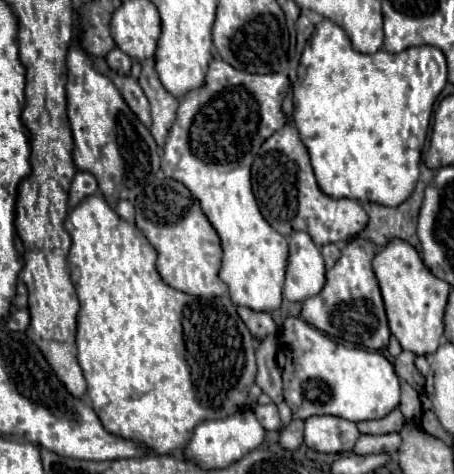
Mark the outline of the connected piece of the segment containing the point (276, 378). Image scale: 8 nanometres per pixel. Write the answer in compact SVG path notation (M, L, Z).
M271 334L257 348L257 386L275 402L283 402L281 392L281 370L275 364L277 352L277 336Z

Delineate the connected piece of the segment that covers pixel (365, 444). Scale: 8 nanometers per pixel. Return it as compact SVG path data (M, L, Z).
M363 434L357 440L353 452L355 454L395 454L399 444L401 444L399 434L383 434L383 436Z

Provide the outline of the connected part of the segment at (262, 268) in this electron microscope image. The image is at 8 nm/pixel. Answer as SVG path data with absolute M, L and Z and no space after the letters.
M211 60L205 86L199 88L199 92L189 92L181 100L177 120L169 130L161 160L165 176L175 178L189 188L189 192L199 200L203 214L217 230L223 248L219 278L229 286L233 304L247 306L257 312L273 312L281 306L283 276L287 264L287 238L273 230L259 212L251 190L251 164L263 140L267 140L271 132L283 128L285 124L281 102L287 94L287 84L287 74L249 74L235 70L231 64L223 64L223 60Z

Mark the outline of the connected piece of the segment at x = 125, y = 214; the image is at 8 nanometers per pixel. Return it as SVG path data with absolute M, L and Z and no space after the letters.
M121 200L116 206L117 214L126 221L133 221L135 217L134 206L131 202L127 200Z

